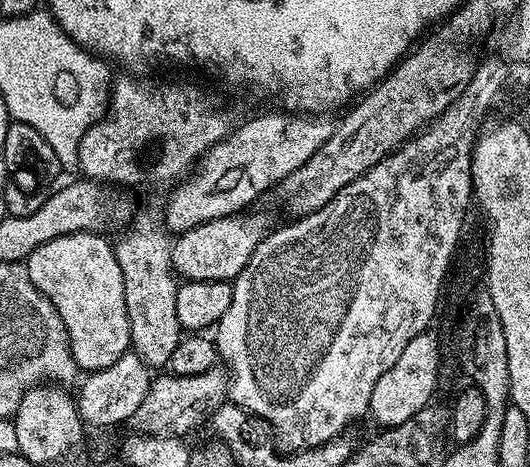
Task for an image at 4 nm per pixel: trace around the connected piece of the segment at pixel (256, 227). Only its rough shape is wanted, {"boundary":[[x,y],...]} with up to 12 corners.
{"boundary":[[254,211],[179,233],[181,281],[235,280],[270,231]]}

